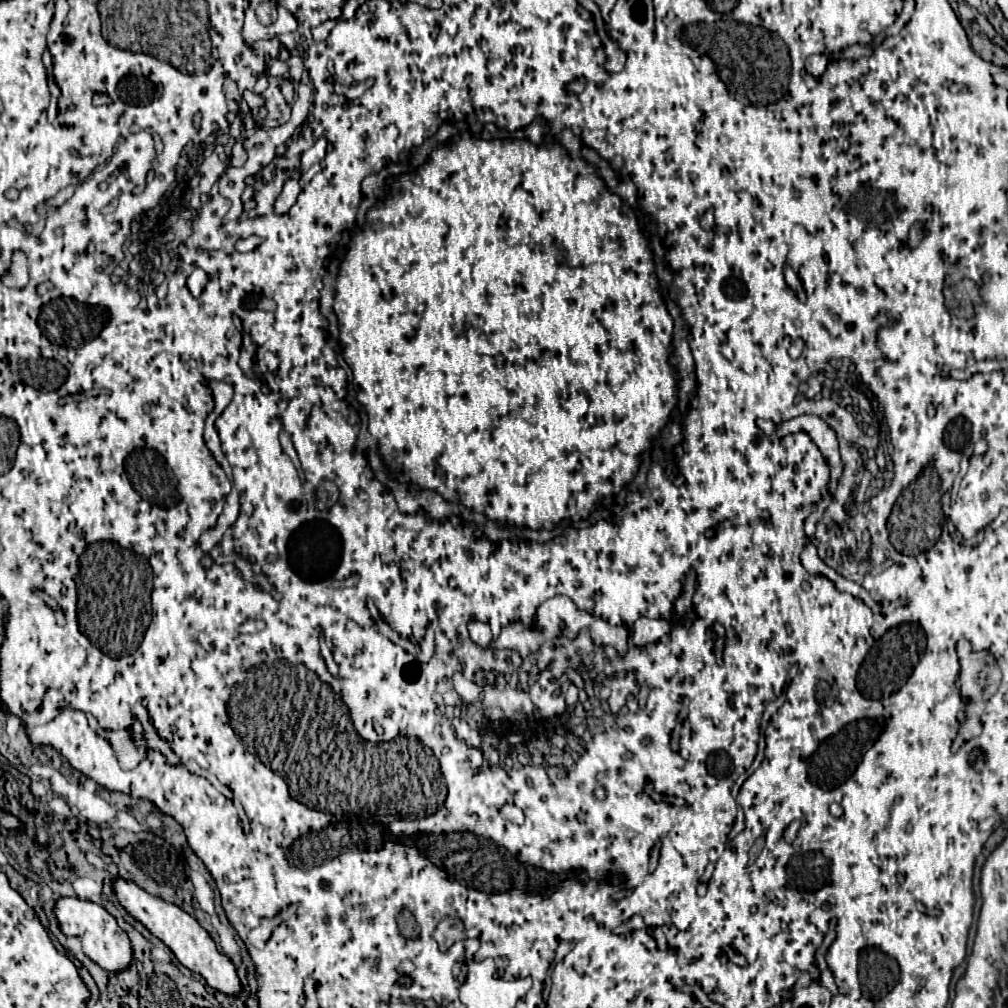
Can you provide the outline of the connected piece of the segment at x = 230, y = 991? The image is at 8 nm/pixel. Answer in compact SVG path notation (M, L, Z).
M118 877L118 879L112 881L112 889L114 889L114 895L116 895L118 903L136 921L140 921L152 935L156 935L160 941L164 941L168 945L168 949L176 955L176 959L184 967L188 967L194 973L200 973L210 987L214 987L214 989L218 989L218 991L222 991L226 995L234 995L234 993L240 991L240 979L236 975L234 963L226 955L218 953L218 949L216 949L214 941L210 939L210 935L198 925L198 921L194 917L190 917L186 911L182 911L174 903L166 903L160 897L154 897L154 895L146 893L134 881Z

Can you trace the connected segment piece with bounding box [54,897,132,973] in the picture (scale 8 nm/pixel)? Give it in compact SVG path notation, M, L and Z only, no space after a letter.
M60 897L54 903L54 915L58 921L58 927L64 935L74 935L82 943L82 951L102 969L106 971L122 971L132 961L132 949L128 935L118 927L116 919L100 905L92 901L82 901L76 897Z

